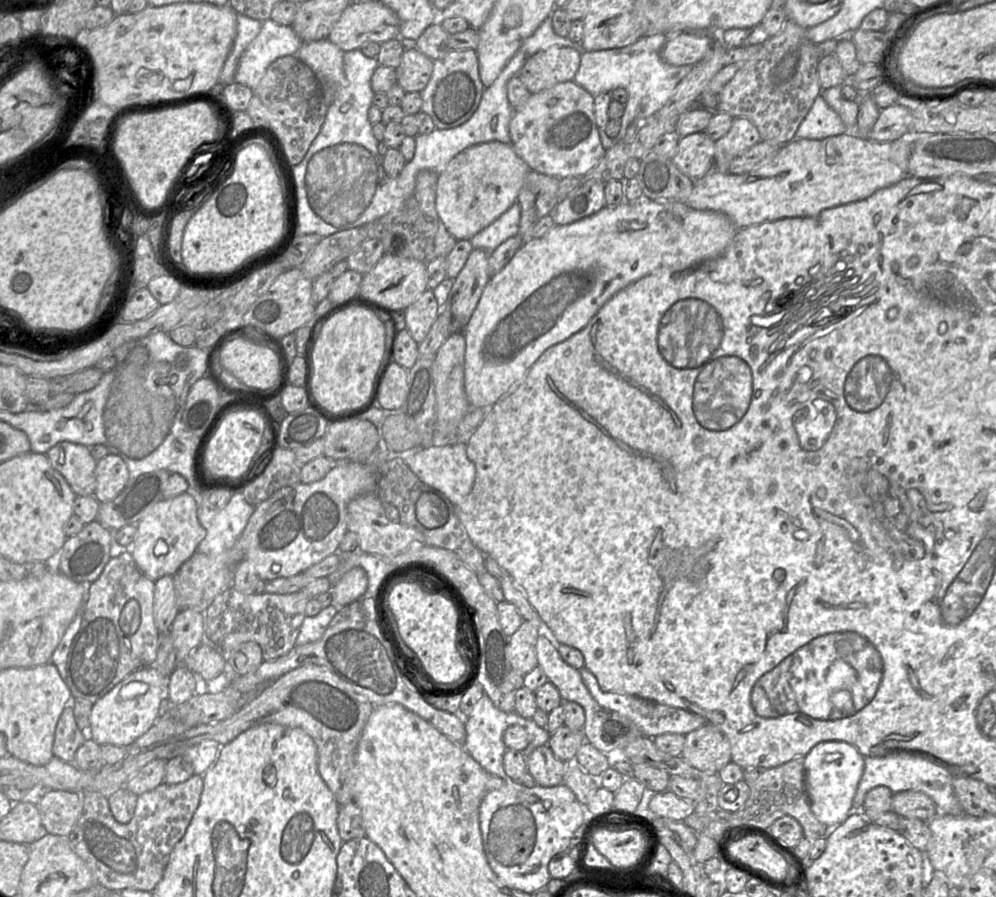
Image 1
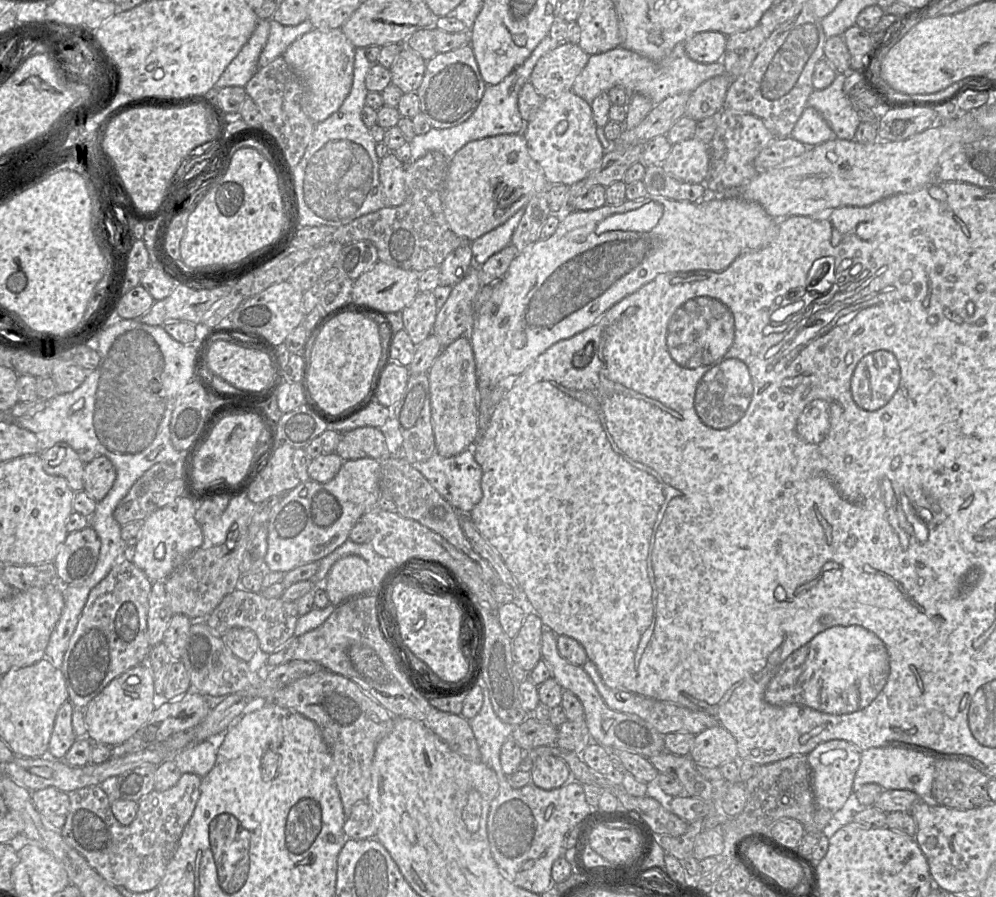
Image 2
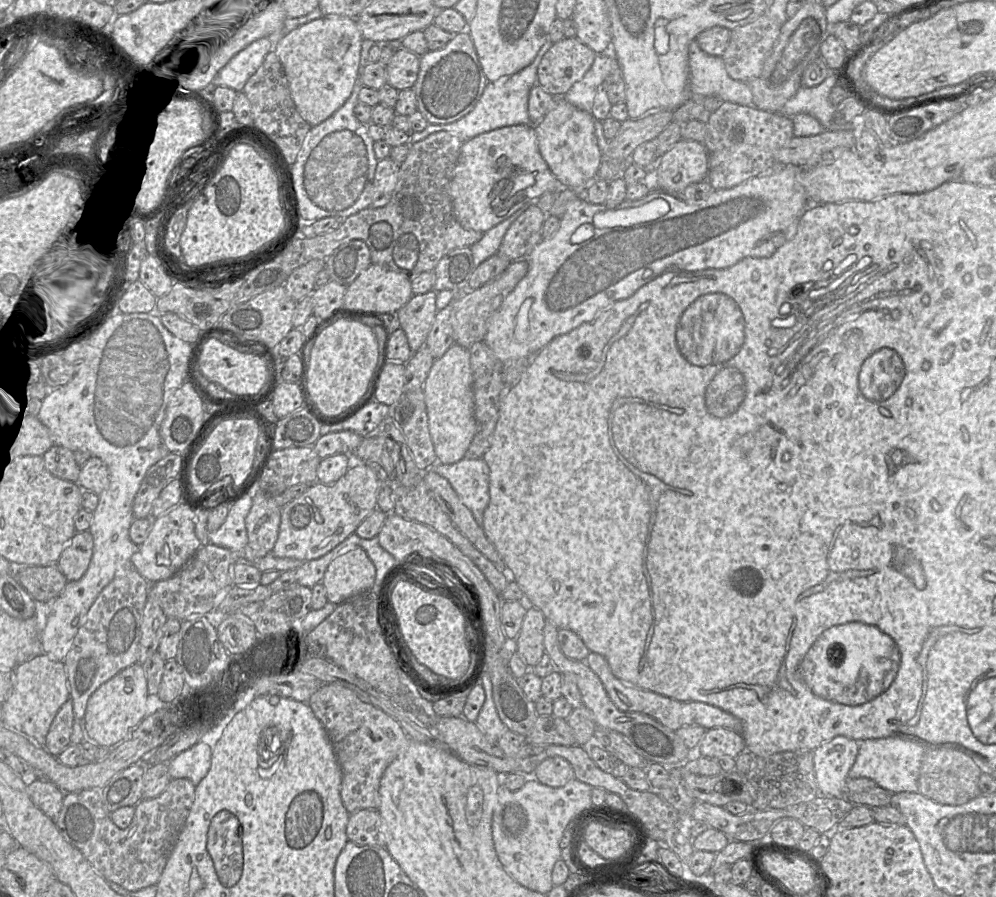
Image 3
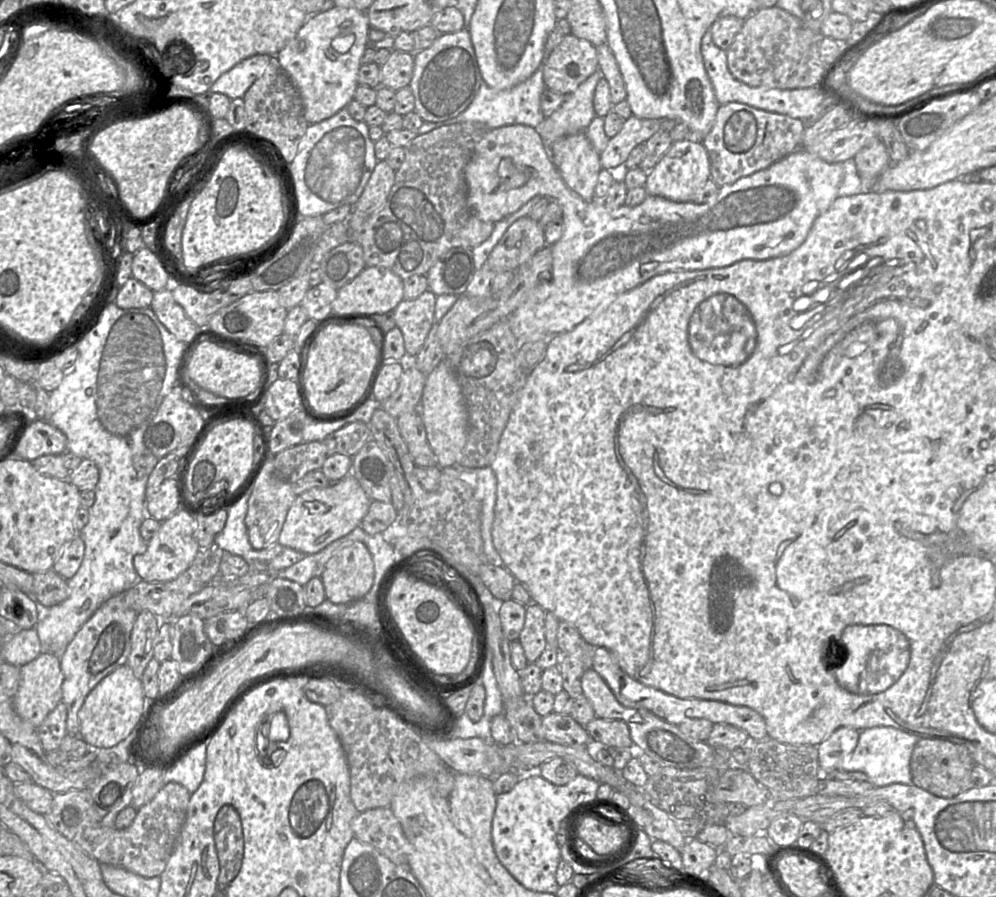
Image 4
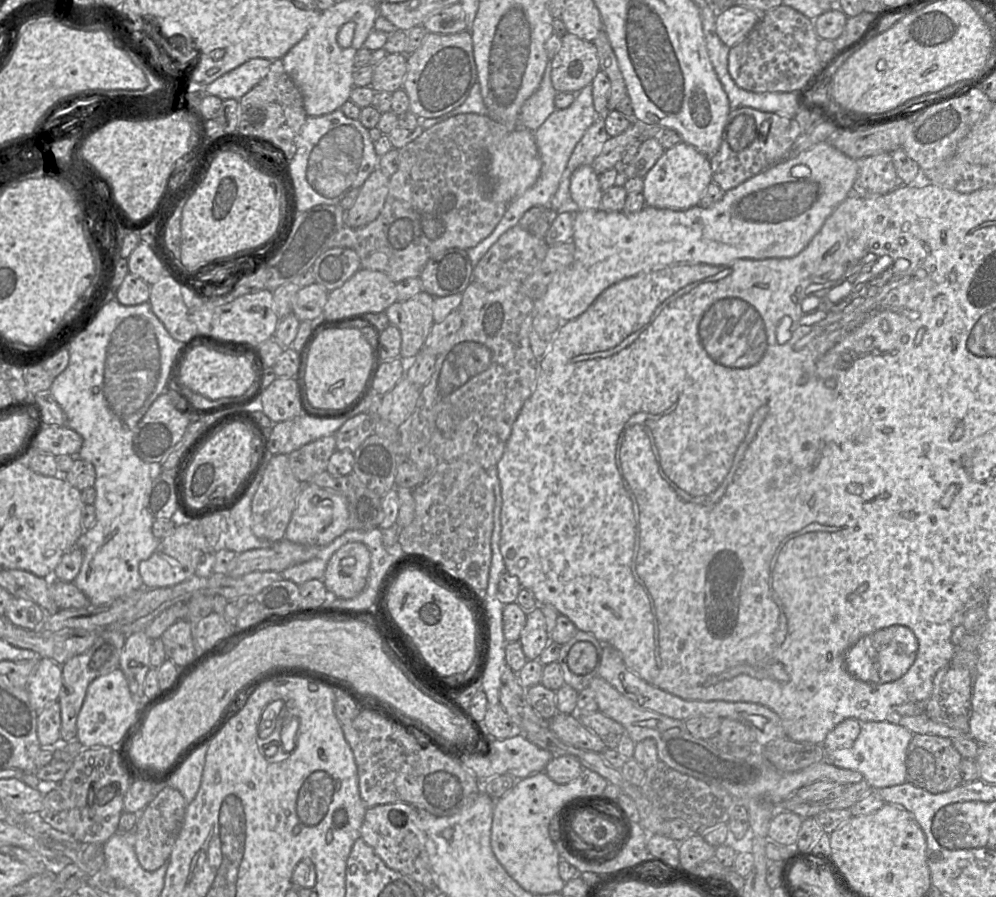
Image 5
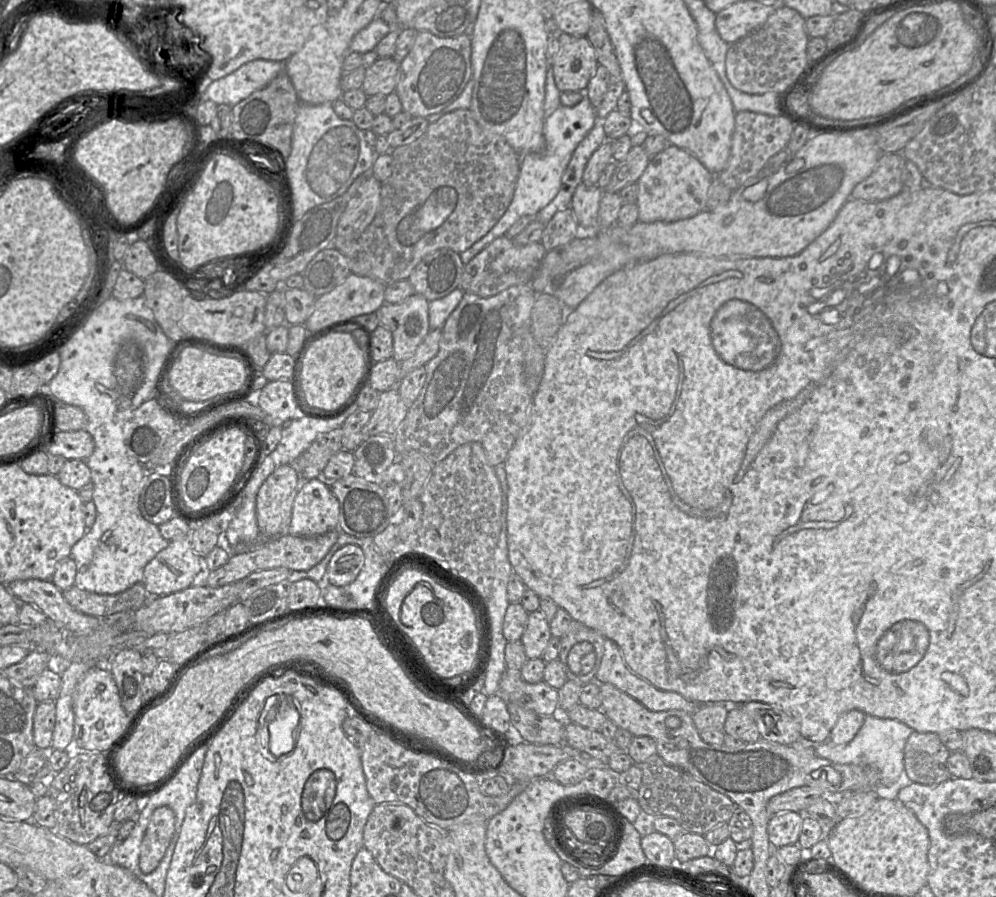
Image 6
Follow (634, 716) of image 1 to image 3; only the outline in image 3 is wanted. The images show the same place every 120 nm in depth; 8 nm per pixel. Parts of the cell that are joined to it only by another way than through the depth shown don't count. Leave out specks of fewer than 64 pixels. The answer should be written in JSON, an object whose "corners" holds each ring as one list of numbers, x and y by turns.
{"corners":[[589,652,585,662,599,677,609,698,621,711,644,713,656,719,672,731,676,731,685,725,699,725,706,730,715,727,731,729,735,732,741,733,742,735,742,722,734,715,716,706,698,701,676,700,633,685,628,685,614,676,604,656,596,652]]}

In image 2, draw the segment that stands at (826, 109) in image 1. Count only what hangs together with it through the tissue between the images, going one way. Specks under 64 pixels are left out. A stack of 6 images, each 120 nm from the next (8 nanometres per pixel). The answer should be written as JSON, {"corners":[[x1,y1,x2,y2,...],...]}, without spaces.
{"corners":[[808,106,796,122,790,136,807,147,836,138,823,116,815,108]]}

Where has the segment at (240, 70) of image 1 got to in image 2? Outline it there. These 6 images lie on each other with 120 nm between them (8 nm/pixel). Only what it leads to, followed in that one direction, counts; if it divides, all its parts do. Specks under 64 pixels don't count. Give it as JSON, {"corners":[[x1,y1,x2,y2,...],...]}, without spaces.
{"corners":[[272,18,269,21,269,36,259,56,258,69,267,66,276,58,282,57,294,41,313,29,313,25,308,19,296,26,283,26]]}

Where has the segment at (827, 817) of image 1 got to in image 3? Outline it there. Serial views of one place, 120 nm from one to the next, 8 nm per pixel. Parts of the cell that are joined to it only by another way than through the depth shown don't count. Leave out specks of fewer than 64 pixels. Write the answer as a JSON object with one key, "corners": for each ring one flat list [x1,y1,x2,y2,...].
{"corners":[[836,736,813,751,815,779,821,795,845,796,845,783,859,750,859,742]]}

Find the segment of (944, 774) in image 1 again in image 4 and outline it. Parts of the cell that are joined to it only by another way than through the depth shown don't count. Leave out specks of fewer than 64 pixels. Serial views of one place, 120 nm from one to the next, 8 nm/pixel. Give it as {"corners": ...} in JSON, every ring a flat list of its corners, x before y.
{"corners":[[878,726,864,729,859,731,858,743,854,751,840,762,839,770,863,772,868,777,867,781,874,787,883,787,895,783,913,784,910,759,919,738,919,736,893,727]]}

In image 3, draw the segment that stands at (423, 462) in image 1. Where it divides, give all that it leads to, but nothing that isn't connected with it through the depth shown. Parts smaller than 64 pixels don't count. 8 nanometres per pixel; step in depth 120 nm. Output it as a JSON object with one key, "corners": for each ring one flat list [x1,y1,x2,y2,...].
{"corners":[[464,457,453,464,437,462,429,470,448,480,476,523,482,527,483,514,489,503,489,467,484,459]]}

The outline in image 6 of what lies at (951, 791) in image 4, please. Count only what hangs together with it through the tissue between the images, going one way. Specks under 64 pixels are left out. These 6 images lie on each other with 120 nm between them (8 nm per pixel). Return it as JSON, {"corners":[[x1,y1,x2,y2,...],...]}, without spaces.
{"corners":[[913,731,904,747,904,780,932,786,950,779,951,774,947,768,947,759,950,753,938,734]]}

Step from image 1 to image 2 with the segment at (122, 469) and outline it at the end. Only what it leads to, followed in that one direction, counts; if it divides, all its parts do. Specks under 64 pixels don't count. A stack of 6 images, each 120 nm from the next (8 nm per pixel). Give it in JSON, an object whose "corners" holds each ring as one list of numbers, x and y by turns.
{"corners":[[99,455,85,465,83,484,84,491,96,502,100,502,112,489,116,480,113,463,104,455]]}

